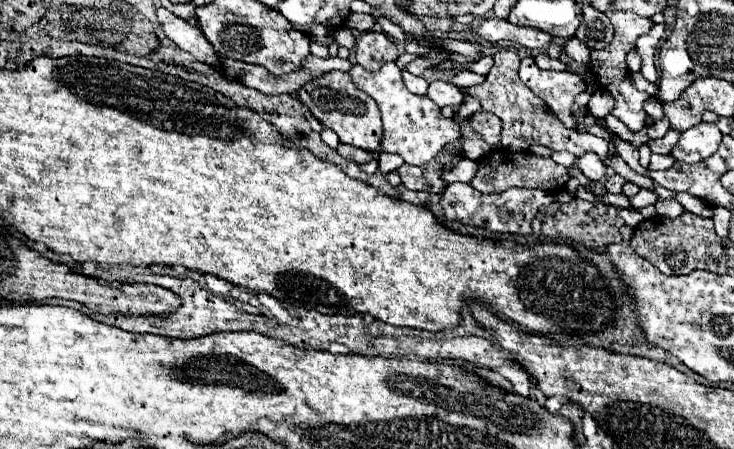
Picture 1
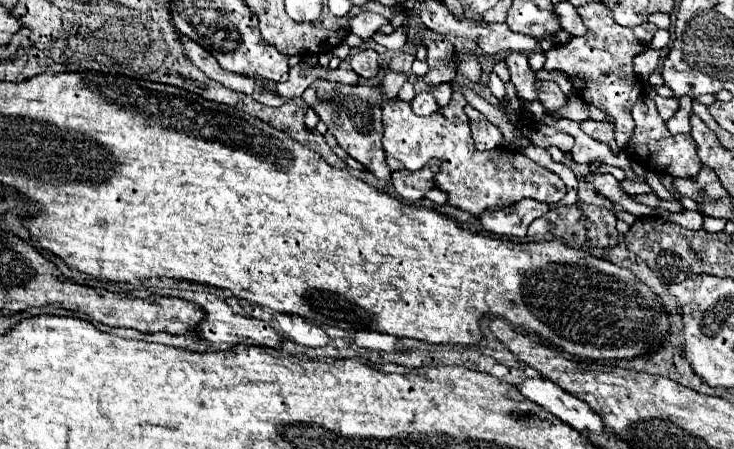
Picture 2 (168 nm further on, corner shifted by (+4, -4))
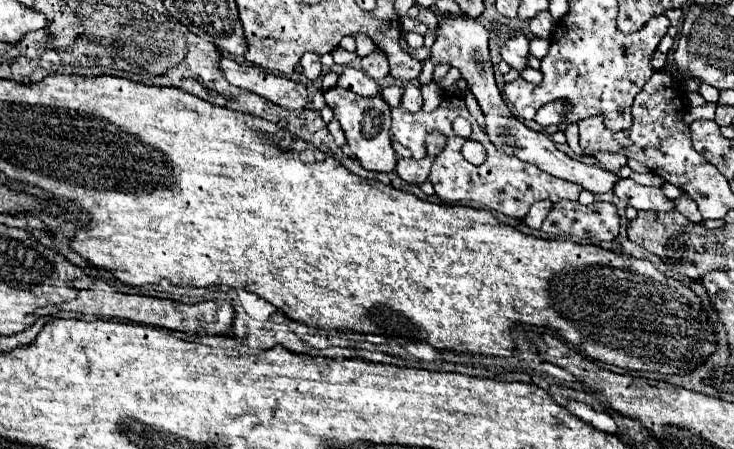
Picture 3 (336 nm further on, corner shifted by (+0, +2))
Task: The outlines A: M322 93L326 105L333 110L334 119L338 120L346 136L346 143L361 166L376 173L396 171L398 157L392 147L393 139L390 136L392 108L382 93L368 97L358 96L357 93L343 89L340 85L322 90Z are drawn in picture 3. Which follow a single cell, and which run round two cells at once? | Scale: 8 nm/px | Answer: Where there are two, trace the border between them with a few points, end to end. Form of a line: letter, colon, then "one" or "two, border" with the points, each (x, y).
A: one

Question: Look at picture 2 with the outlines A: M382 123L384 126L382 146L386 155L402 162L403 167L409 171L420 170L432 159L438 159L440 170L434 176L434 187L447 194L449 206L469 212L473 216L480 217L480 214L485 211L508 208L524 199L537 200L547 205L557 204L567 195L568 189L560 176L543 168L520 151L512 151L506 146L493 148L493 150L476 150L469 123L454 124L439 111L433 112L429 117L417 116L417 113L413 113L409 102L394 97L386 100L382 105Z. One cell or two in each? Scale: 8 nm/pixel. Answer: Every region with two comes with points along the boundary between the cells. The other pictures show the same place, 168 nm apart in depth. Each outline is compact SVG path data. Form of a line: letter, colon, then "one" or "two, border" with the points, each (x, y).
A: one

